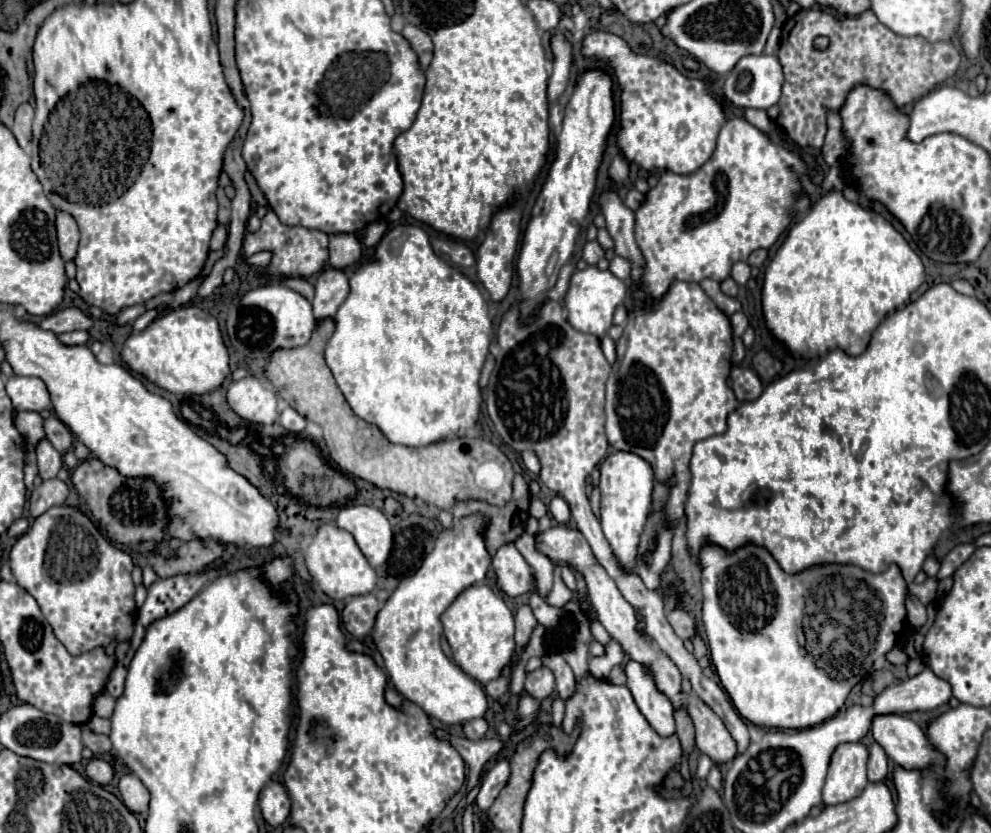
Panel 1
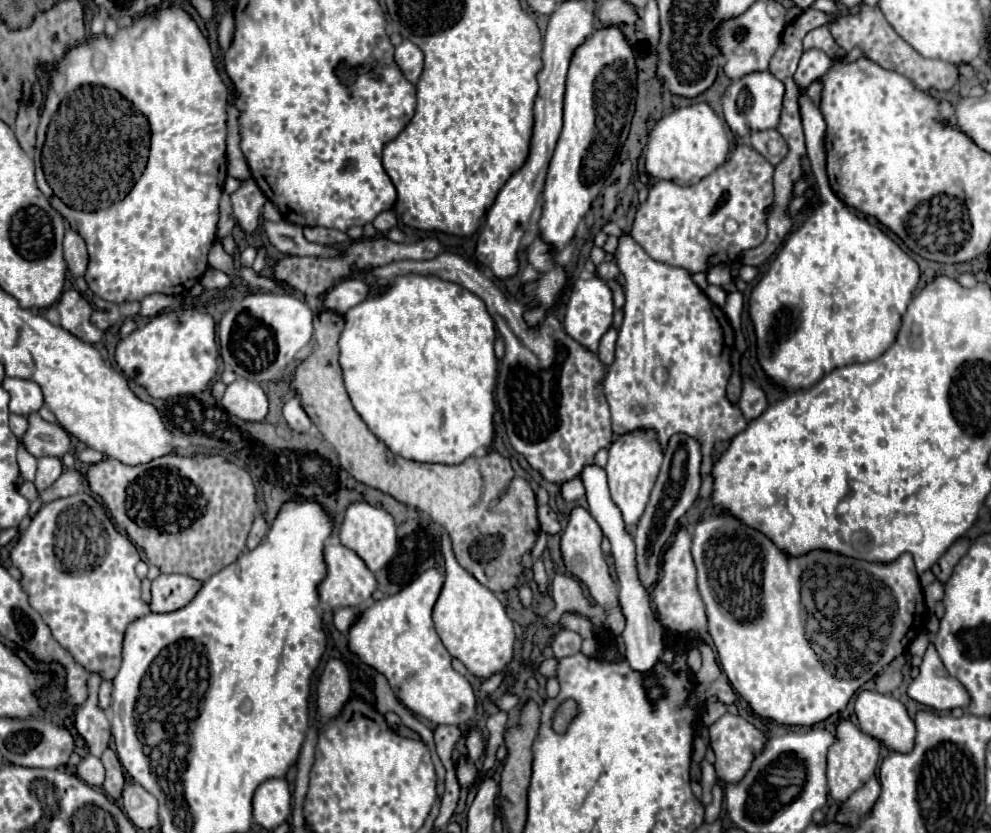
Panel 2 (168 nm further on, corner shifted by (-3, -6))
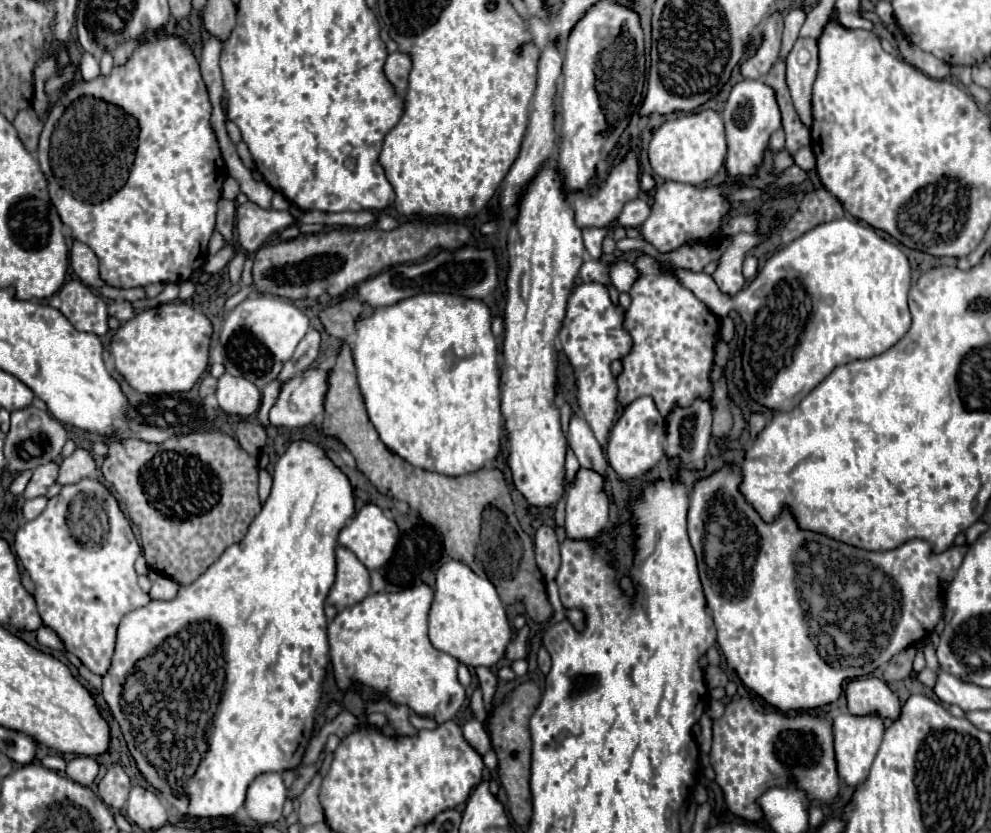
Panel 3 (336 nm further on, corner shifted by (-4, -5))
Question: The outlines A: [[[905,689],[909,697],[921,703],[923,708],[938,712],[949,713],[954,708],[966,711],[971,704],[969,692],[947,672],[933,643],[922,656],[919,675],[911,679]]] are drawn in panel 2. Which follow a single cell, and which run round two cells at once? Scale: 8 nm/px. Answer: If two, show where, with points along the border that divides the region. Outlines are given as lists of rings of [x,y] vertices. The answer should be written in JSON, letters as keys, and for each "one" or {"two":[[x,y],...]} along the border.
{"A":"one"}

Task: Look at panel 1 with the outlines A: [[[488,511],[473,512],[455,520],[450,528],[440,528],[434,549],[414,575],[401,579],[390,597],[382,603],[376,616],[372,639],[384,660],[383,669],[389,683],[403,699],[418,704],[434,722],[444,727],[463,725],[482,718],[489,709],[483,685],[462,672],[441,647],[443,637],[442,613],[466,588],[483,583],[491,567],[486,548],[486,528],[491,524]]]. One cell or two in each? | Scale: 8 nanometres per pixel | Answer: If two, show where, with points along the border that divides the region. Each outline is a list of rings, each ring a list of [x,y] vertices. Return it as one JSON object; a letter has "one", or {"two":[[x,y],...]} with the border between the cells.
{"A":"one"}

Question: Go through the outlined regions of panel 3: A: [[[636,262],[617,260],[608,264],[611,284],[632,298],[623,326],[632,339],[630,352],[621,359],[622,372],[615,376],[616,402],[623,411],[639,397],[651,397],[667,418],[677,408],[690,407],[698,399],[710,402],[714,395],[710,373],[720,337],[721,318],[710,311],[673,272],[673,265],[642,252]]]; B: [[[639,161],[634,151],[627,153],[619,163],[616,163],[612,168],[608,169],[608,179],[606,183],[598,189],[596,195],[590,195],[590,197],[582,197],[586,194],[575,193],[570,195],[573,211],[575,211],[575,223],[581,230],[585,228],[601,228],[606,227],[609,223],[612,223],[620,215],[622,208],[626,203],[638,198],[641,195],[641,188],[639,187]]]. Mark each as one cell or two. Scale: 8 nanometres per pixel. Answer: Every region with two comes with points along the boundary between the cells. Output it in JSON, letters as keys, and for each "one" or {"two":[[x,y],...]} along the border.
{"A":{"two":[[634,264],[637,276],[631,284],[629,292]]},"B":"one"}

